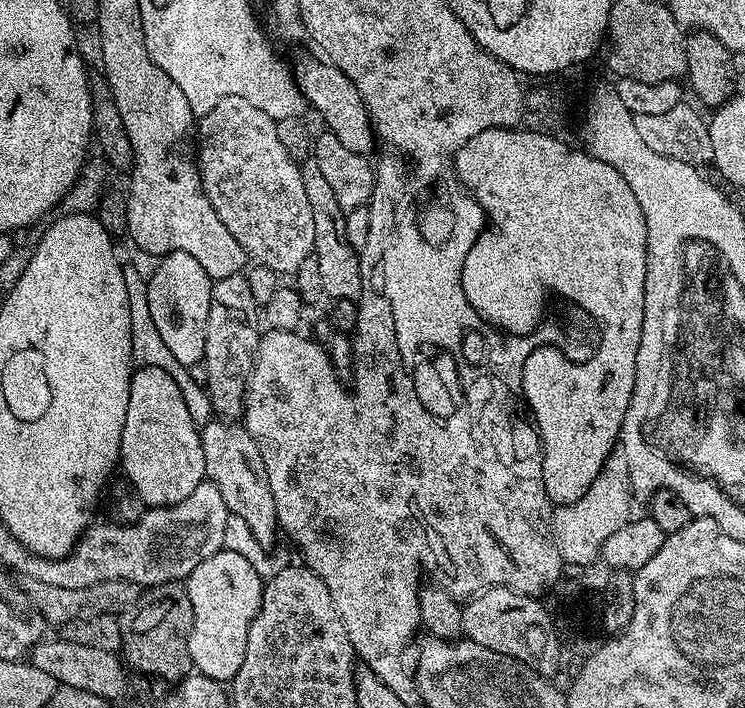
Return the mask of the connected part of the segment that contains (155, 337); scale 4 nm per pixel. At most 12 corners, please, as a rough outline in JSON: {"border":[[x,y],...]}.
{"border":[[124,268],[130,298],[132,363],[174,378],[190,422],[213,419],[207,391],[162,342],[154,326],[145,273]]}

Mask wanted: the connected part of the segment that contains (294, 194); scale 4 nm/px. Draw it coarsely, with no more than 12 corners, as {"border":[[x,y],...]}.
{"border":[[227,96],[198,120],[200,184],[255,263],[314,252],[300,164]]}

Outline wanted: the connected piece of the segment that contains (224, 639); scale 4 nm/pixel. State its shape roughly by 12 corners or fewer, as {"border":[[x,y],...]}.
{"border":[[221,550],[186,577],[199,675],[242,670],[264,580]]}

